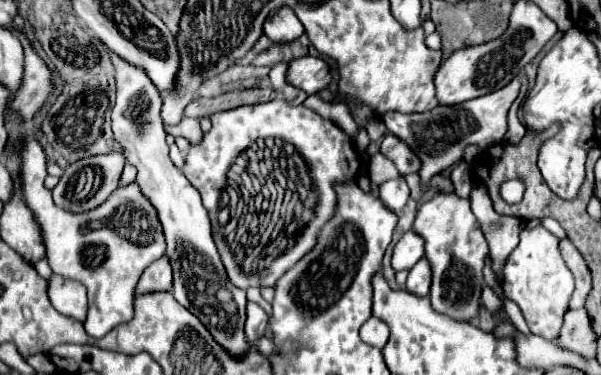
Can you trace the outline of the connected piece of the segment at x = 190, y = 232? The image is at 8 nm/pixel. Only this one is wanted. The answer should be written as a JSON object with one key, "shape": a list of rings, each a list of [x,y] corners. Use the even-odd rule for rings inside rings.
{"shape":[[[103,41],[99,45],[109,53],[115,67],[117,81],[117,103],[111,113],[115,139],[121,143],[127,161],[137,167],[137,183],[143,189],[143,195],[155,205],[159,213],[159,221],[163,221],[163,231],[167,239],[167,257],[173,267],[173,297],[191,311],[213,335],[213,339],[231,355],[243,357],[251,347],[245,339],[245,291],[235,289],[225,275],[223,263],[215,249],[211,237],[211,225],[207,211],[201,203],[199,191],[191,187],[191,183],[183,177],[183,173],[171,163],[169,147],[165,143],[165,131],[159,117],[161,111],[161,93],[147,77],[145,69],[131,65],[121,59],[117,53],[107,49]],[[185,235],[187,239],[179,239]]]}

